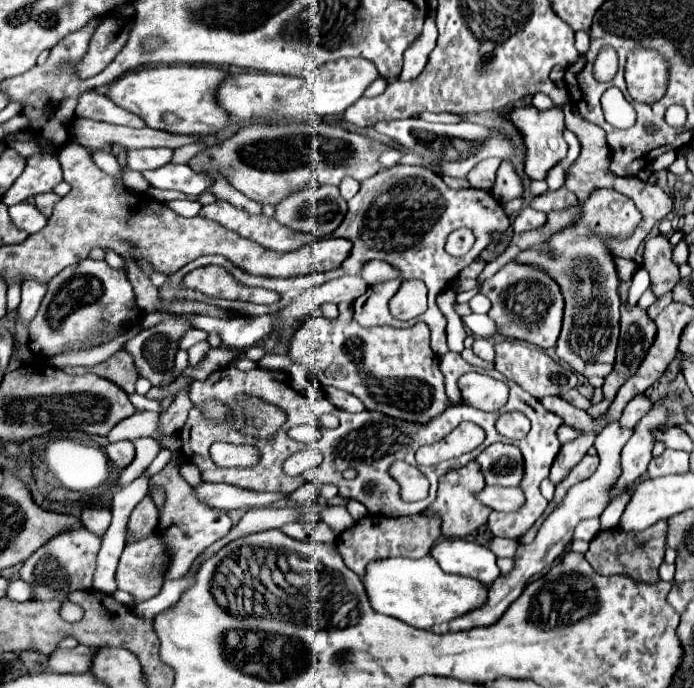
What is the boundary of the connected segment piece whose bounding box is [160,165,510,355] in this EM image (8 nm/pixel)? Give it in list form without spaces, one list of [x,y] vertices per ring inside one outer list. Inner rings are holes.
[[[398,165],[392,169],[384,169],[380,173],[376,173],[374,177],[366,179],[364,183],[360,183],[360,191],[356,193],[356,197],[348,203],[348,213],[342,221],[342,225],[334,231],[334,237],[342,237],[352,241],[352,251],[348,255],[348,259],[334,271],[328,273],[312,273],[312,275],[302,275],[302,277],[290,277],[290,279],[266,279],[266,277],[254,277],[244,273],[242,269],[238,269],[232,261],[224,259],[224,257],[198,257],[192,263],[184,265],[182,269],[178,269],[176,273],[170,275],[170,283],[164,285],[160,289],[160,297],[162,299],[196,299],[196,301],[206,301],[210,305],[218,305],[226,311],[236,311],[242,313],[246,317],[256,317],[256,315],[264,315],[264,313],[276,313],[282,307],[286,307],[294,297],[298,297],[302,291],[320,285],[324,281],[336,279],[340,275],[348,275],[348,273],[360,273],[362,265],[368,263],[370,259],[380,259],[386,261],[394,267],[398,267],[402,271],[402,279],[420,279],[426,283],[428,287],[428,311],[424,315],[420,315],[414,321],[398,321],[390,315],[388,311],[388,301],[390,297],[398,291],[400,283],[394,281],[386,281],[386,283],[378,283],[370,287],[370,291],[366,293],[368,299],[363,305],[354,304],[354,319],[362,325],[362,327],[374,327],[374,325],[394,325],[394,327],[410,327],[416,321],[424,321],[430,331],[432,331],[432,351],[436,355],[444,355],[448,353],[448,345],[446,345],[446,317],[442,315],[442,311],[436,305],[436,295],[442,293],[450,281],[454,277],[458,277],[458,273],[468,267],[490,243],[492,243],[492,233],[500,233],[504,235],[506,229],[510,227],[510,219],[506,217],[502,205],[490,195],[490,191],[484,189],[450,189],[440,175],[422,169],[422,167],[410,167],[410,165]],[[460,227],[468,227],[474,231],[476,235],[476,243],[474,243],[474,255],[466,255],[462,259],[456,259],[452,255],[446,253],[444,245],[446,245],[446,235],[450,235],[452,231],[460,229]],[[204,265],[220,265],[224,269],[228,269],[228,273],[240,281],[242,285],[248,287],[266,287],[272,289],[276,293],[280,293],[280,301],[274,305],[254,305],[254,303],[244,303],[244,301],[226,301],[226,299],[216,299],[216,297],[208,297],[204,293],[186,289],[182,285],[182,275],[190,273],[196,267],[204,267]]]

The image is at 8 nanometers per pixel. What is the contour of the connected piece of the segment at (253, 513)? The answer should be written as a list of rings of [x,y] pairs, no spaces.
[[[248,509],[244,513],[244,517],[230,529],[230,533],[226,537],[222,537],[220,541],[212,543],[200,555],[200,561],[204,563],[210,555],[214,555],[216,551],[220,551],[226,543],[232,543],[234,539],[240,539],[244,535],[262,533],[262,531],[268,531],[268,529],[278,529],[284,523],[296,521],[298,517],[300,517],[300,509]]]

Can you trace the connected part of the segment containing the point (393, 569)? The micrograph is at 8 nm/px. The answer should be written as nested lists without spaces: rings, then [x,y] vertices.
[[[430,555],[422,559],[388,557],[372,561],[366,567],[362,583],[376,613],[396,617],[418,629],[430,629],[436,623],[456,619],[470,609],[480,607],[486,599],[486,587],[482,583],[476,579],[444,573]]]

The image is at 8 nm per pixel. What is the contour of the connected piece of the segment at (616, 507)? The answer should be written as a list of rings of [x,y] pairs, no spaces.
[[[626,493],[626,495],[614,499],[614,501],[604,509],[604,513],[600,515],[600,521],[602,521],[600,531],[606,531],[606,529],[612,529],[612,527],[618,525],[618,519],[620,519],[620,515],[622,515],[622,511],[624,511],[628,499],[630,499],[630,493]]]

